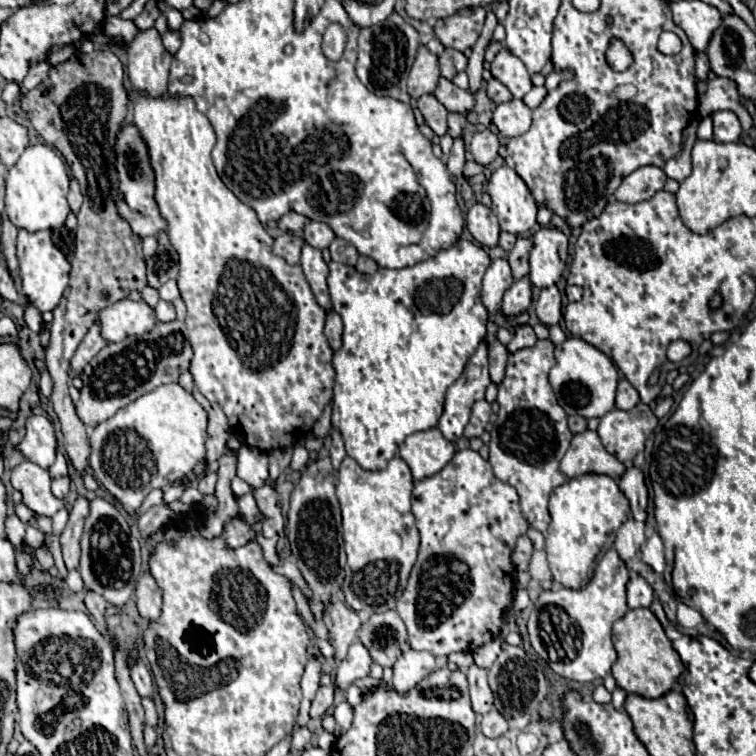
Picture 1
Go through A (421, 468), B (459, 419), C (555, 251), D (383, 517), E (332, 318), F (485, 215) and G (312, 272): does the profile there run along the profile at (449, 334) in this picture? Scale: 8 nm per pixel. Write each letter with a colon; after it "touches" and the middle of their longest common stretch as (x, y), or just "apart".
A: touches (413, 433)
B: touches (454, 381)
C: apart
D: touches (368, 469)
E: touches (342, 328)
F: touches (478, 243)
G: touches (328, 288)

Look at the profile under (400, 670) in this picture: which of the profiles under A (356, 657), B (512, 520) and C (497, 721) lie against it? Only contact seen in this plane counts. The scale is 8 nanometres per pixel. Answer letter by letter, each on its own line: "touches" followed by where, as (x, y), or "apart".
A: apart
B: touches (425, 651)
C: apart

